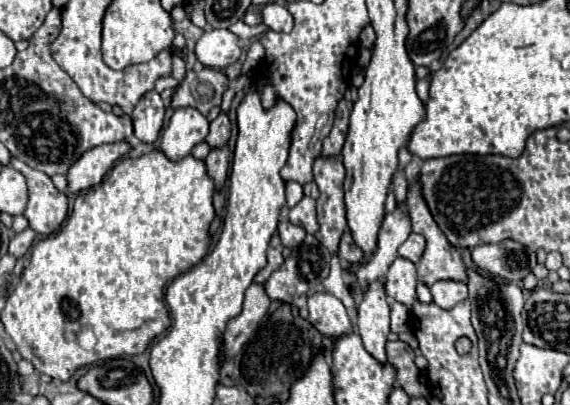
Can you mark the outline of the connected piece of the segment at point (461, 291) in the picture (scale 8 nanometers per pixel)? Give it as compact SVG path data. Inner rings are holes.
M439 280L431 286L431 294L433 294L433 302L437 302L437 306L449 310L457 302L467 298L467 286L457 280Z

